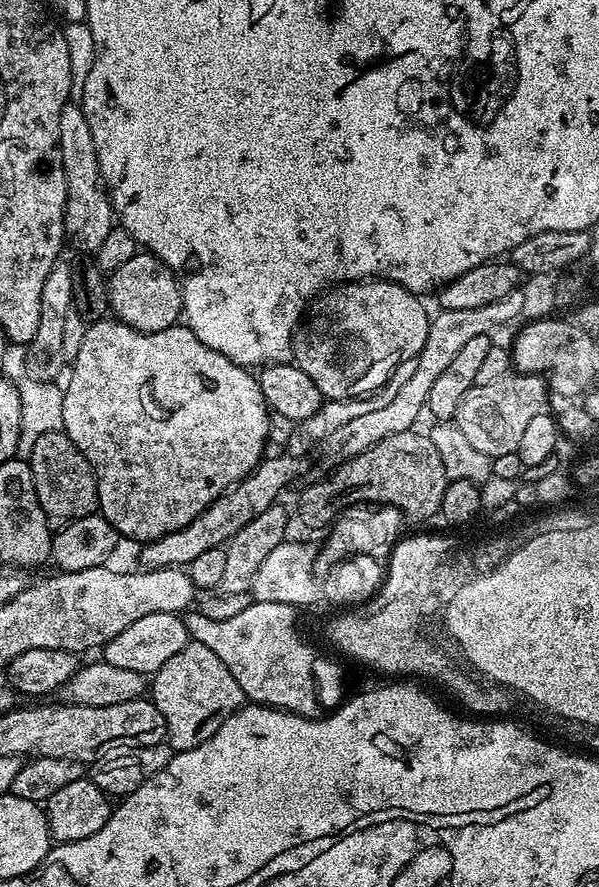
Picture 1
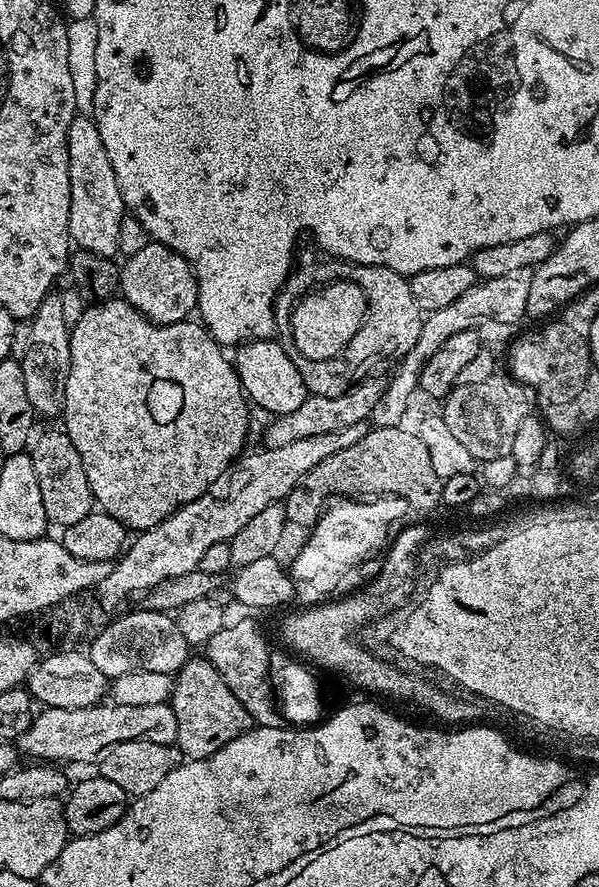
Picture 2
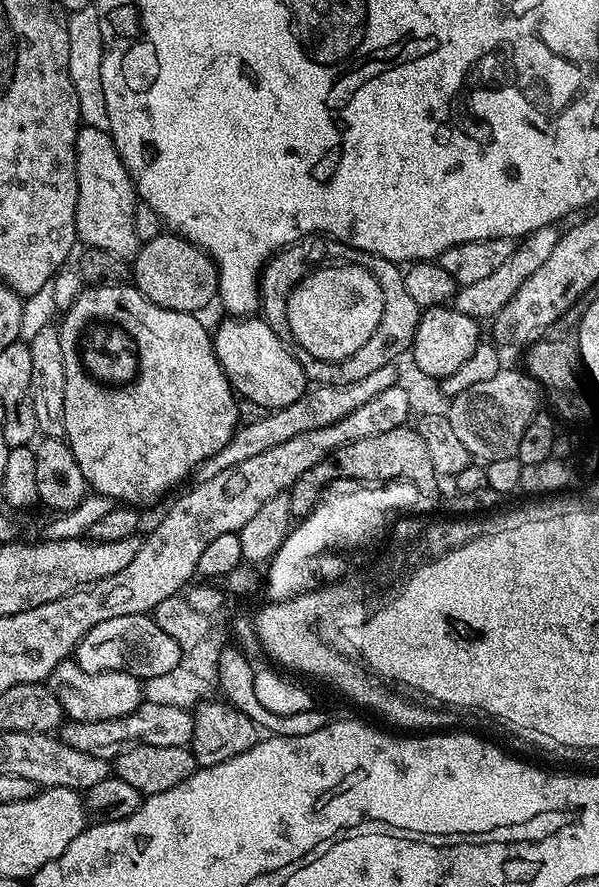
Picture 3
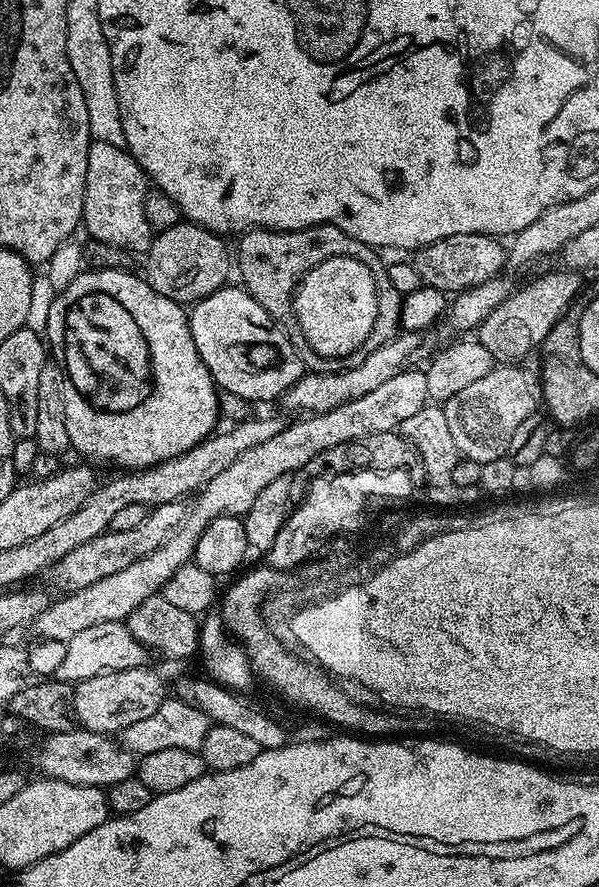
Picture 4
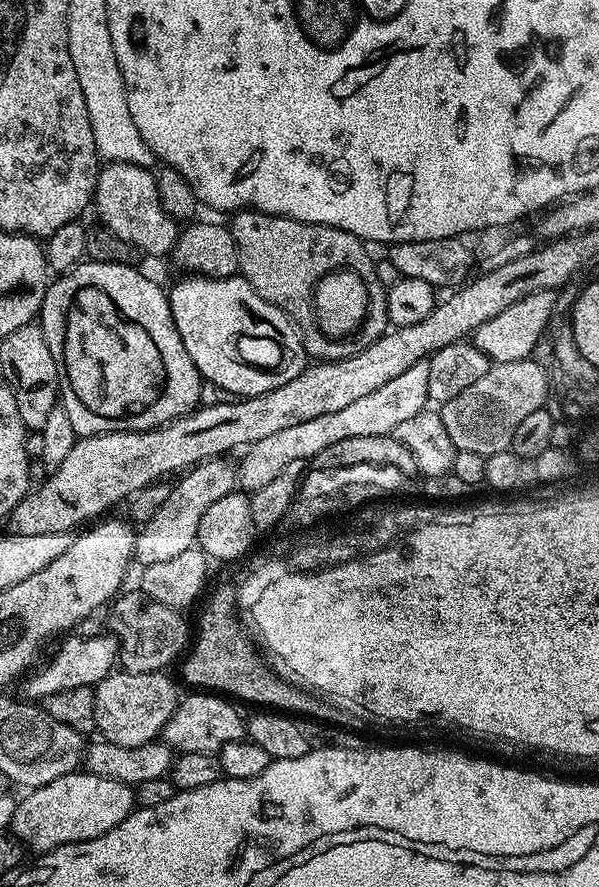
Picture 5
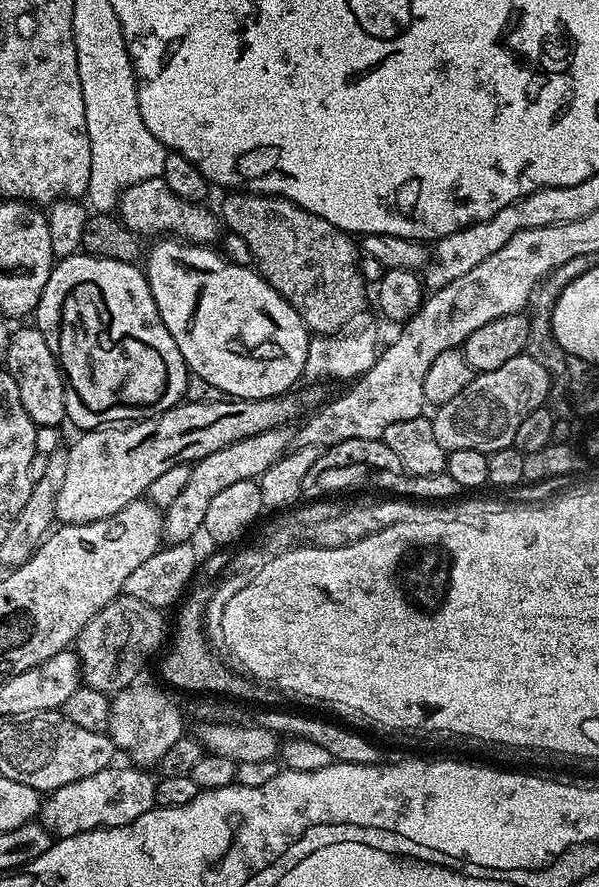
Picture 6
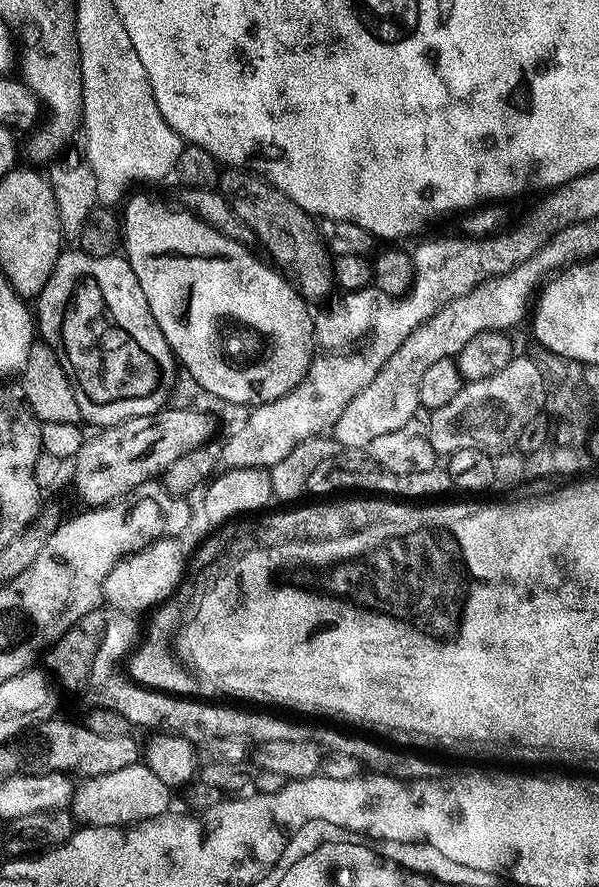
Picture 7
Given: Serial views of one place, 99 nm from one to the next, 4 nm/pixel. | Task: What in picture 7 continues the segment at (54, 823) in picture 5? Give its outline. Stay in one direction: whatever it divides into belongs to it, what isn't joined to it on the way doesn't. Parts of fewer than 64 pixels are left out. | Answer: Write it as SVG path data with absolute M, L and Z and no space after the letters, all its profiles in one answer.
M143 762L125 766L122 770L102 773L101 776L89 776L79 782L81 784L77 783L72 793L70 811L81 825L89 828L127 828L129 824L137 824L140 820L158 818L171 809L168 807L174 796L173 789L168 788L166 782L162 782L162 778L158 778L158 774L154 774L154 770L150 770Z

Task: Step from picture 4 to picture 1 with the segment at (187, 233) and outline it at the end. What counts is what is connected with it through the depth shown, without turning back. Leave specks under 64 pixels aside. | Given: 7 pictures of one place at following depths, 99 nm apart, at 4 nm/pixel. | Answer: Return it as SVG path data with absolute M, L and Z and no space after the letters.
M147 250L137 251L130 262L108 276L108 306L111 315L139 332L157 332L177 327L184 310L180 281L158 257Z

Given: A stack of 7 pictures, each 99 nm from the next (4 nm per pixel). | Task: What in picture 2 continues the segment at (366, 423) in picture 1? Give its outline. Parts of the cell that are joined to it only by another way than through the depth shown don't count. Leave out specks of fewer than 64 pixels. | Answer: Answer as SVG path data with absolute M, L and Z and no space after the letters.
M527 268L514 270L514 274L506 274L506 278L480 280L470 290L466 290L466 294L450 302L450 306L427 313L422 322L422 334L418 334L418 342L414 342L414 346L399 361L400 369L389 382L388 389L379 393L376 406L372 409L371 423L378 428L394 428L405 423L404 415L412 404L412 395L417 395L424 364L434 358L434 354L438 354L440 347L454 338L454 334L479 329L479 324L488 324L491 320L497 320L500 324L516 324L520 319L525 319L528 316L532 273L533 269Z

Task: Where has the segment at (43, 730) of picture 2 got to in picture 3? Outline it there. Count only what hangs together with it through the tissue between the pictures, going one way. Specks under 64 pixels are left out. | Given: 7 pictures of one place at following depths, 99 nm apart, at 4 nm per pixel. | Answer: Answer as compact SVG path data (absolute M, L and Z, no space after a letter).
M147 702L140 704L122 718L106 718L106 722L68 720L58 732L60 739L74 746L74 750L83 750L86 754L94 754L94 758L102 758L109 762L115 761L118 754L122 754L127 748L133 748L136 744L186 748L191 745L193 734L194 718L189 709L158 706Z

